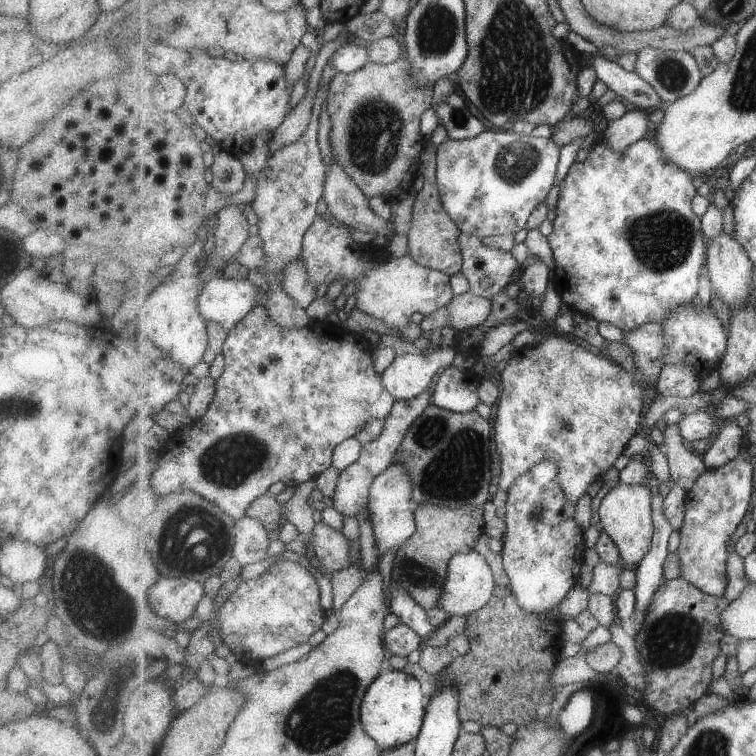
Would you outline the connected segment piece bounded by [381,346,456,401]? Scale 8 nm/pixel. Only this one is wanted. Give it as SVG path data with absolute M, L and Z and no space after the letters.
M447 347L444 351L436 349L421 355L399 355L381 376L383 386L398 400L415 398L431 386L439 367L452 365L455 347Z

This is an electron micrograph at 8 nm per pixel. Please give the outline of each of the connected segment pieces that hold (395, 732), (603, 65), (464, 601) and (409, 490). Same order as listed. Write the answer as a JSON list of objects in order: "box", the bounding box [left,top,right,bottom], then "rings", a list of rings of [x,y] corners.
[{"box":[361,670,427,751],"rings":[[[385,670],[373,681],[361,707],[361,718],[367,734],[380,746],[381,751],[399,748],[416,741],[424,729],[427,708],[421,682],[402,670]]]},{"box":[567,30,664,110],"rings":[[[571,30],[568,34],[567,42],[575,50],[590,55],[591,65],[596,71],[597,78],[621,96],[630,107],[649,110],[649,108],[659,108],[664,103],[657,90],[641,78],[637,71],[625,70],[623,66],[619,66],[619,63],[607,60],[597,45],[586,41],[575,31]]]},{"box":[437,549,496,617],"rings":[[[477,549],[467,554],[456,554],[450,562],[447,582],[445,582],[444,592],[437,602],[437,607],[443,608],[450,617],[469,615],[487,606],[495,592],[496,585],[493,568],[485,560],[483,552]]]},{"box":[369,461,419,556],"rings":[[[395,461],[383,474],[375,478],[371,485],[371,496],[369,503],[369,519],[373,525],[374,540],[378,556],[385,556],[387,552],[397,551],[398,548],[415,534],[417,522],[414,516],[419,506],[413,500],[413,482],[409,472]]]}]

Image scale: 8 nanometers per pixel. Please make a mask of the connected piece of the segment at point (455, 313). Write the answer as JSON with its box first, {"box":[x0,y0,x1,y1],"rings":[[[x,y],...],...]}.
{"box":[449,291,493,331],"rings":[[[473,291],[462,295],[455,295],[449,306],[449,327],[457,331],[477,328],[483,324],[493,306],[493,300],[477,296]]]}

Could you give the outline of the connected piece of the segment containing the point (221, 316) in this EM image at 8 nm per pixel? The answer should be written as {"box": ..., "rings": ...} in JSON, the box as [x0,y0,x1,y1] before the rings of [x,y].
{"box":[199,276,259,332],"rings":[[[210,276],[199,296],[199,312],[207,322],[217,322],[230,332],[258,305],[259,291],[247,277],[236,280]]]}

